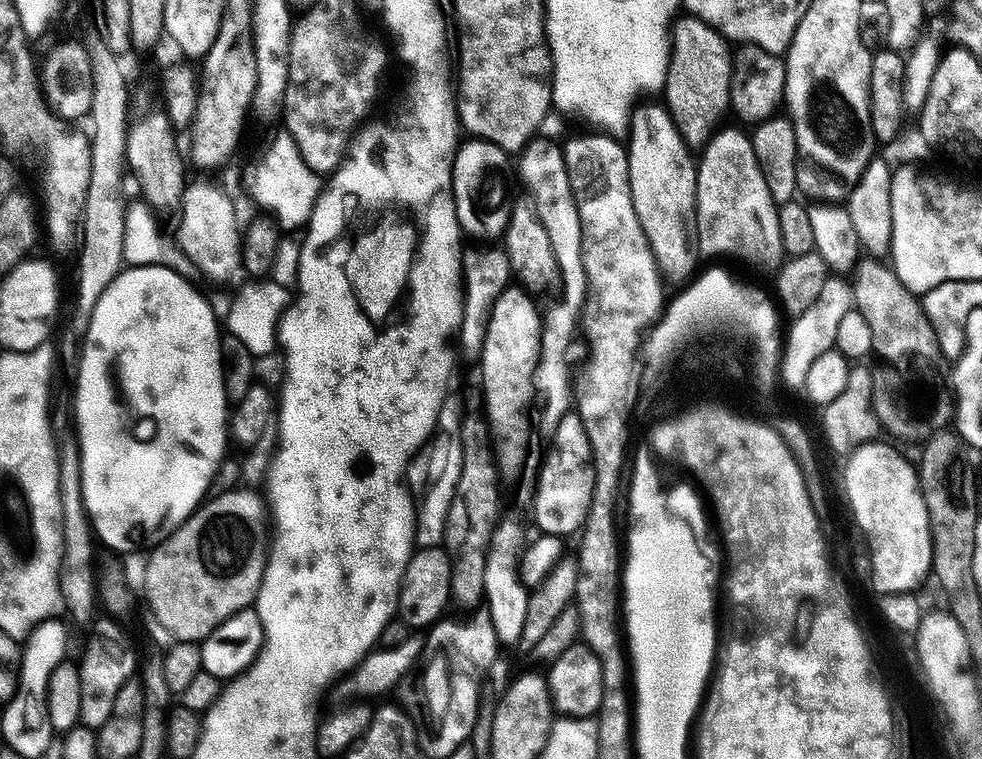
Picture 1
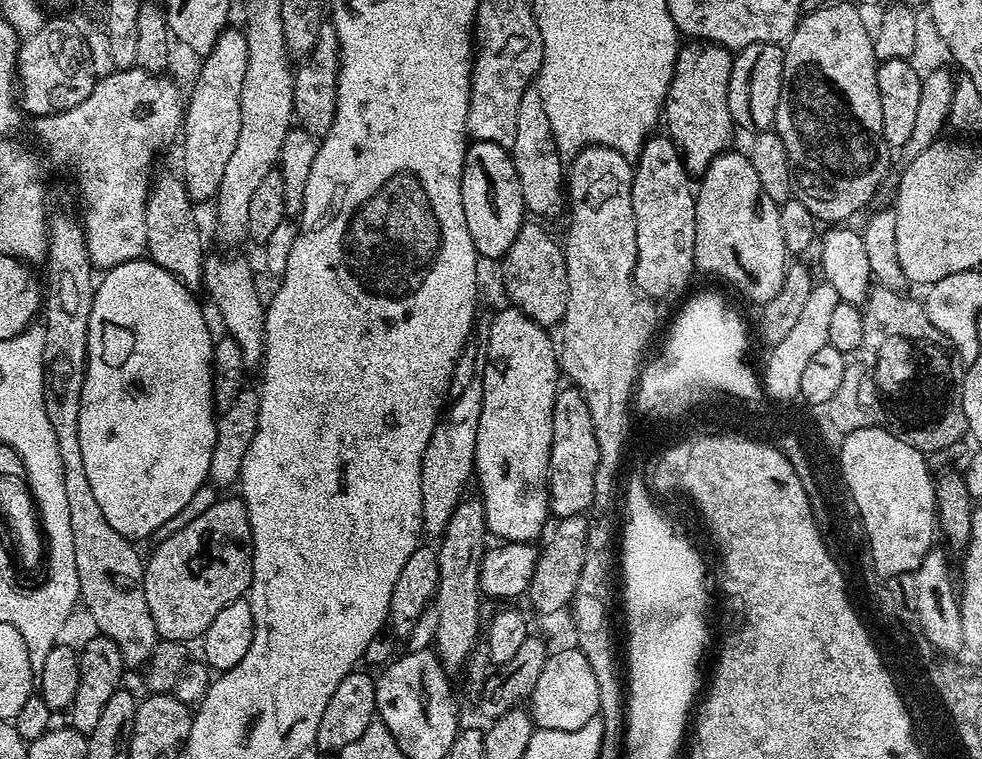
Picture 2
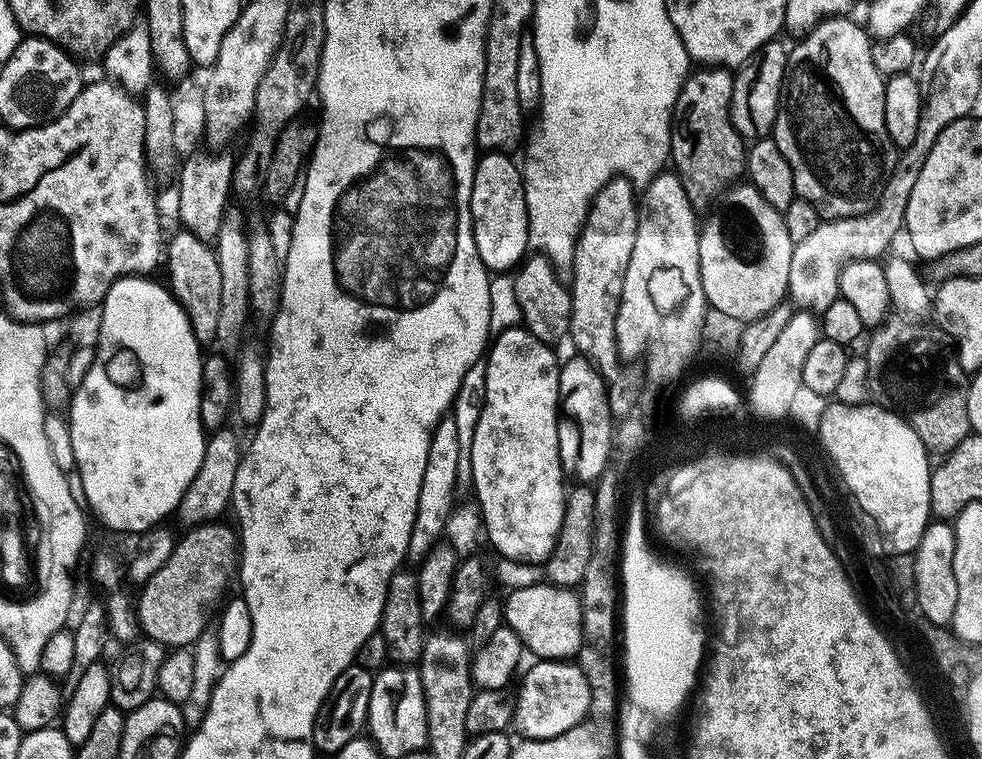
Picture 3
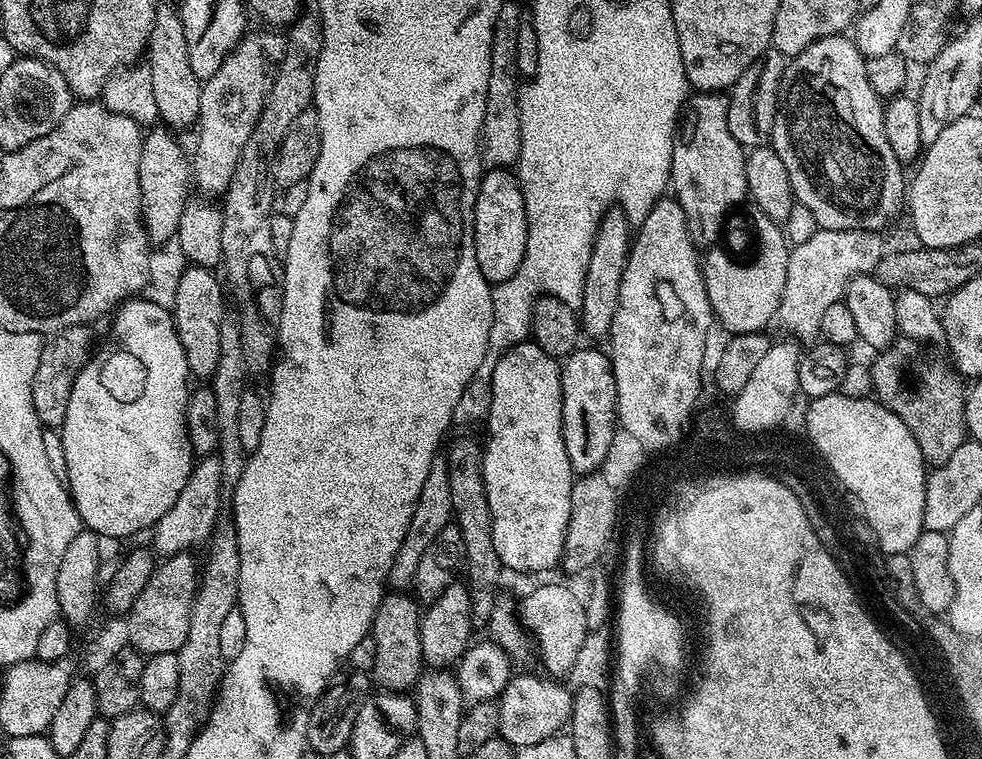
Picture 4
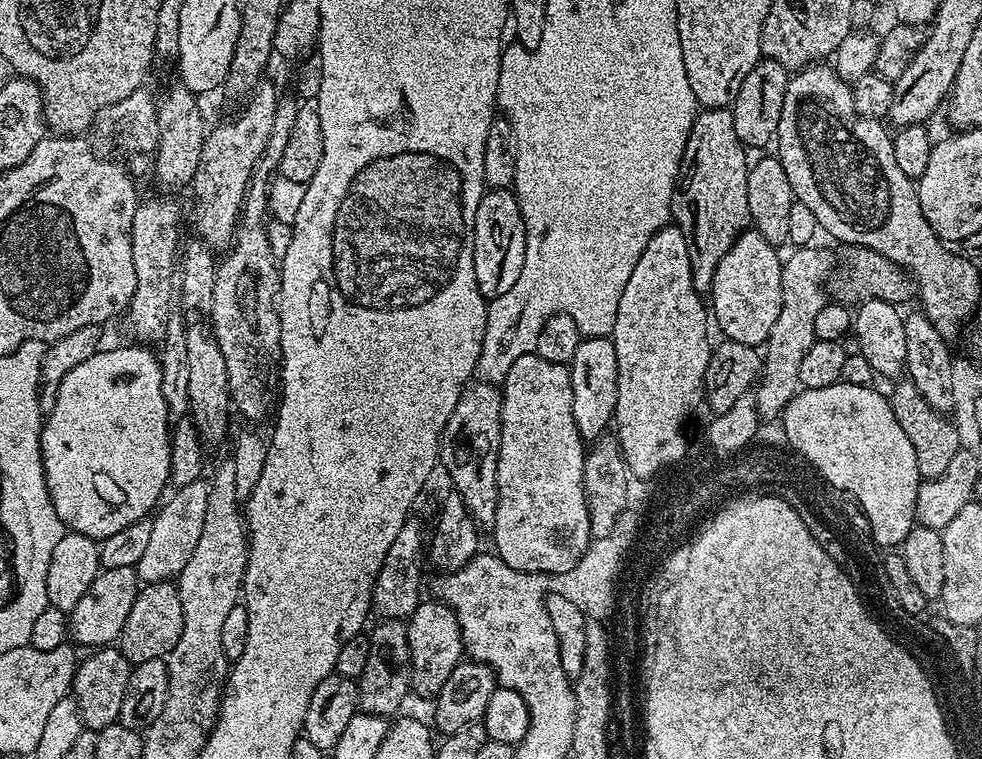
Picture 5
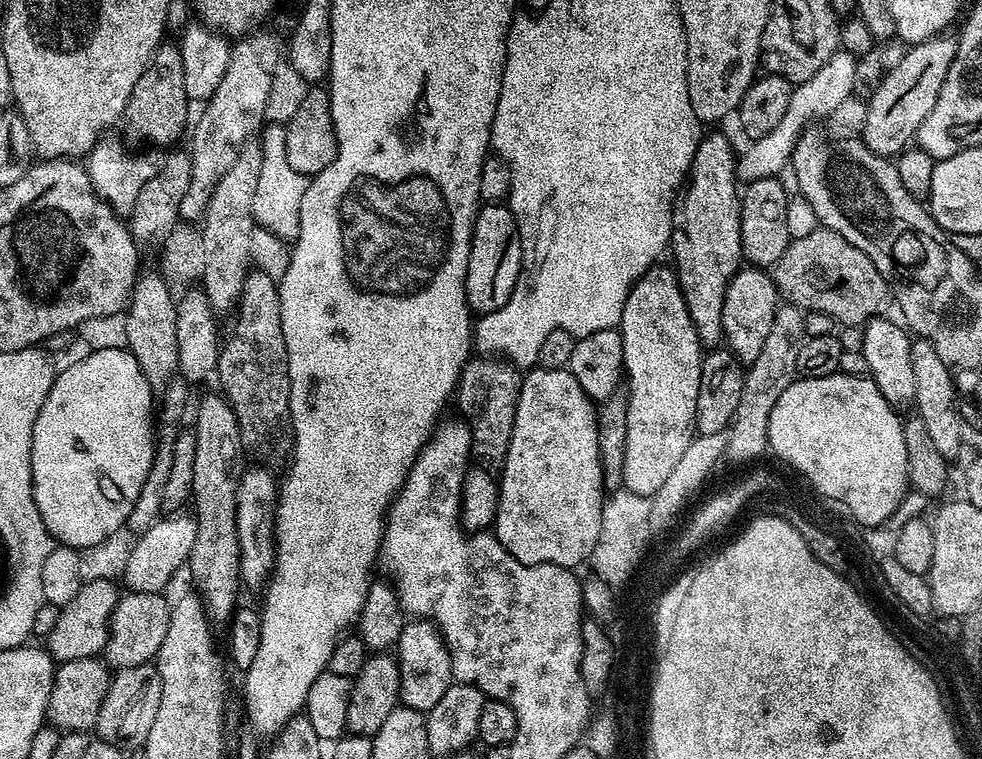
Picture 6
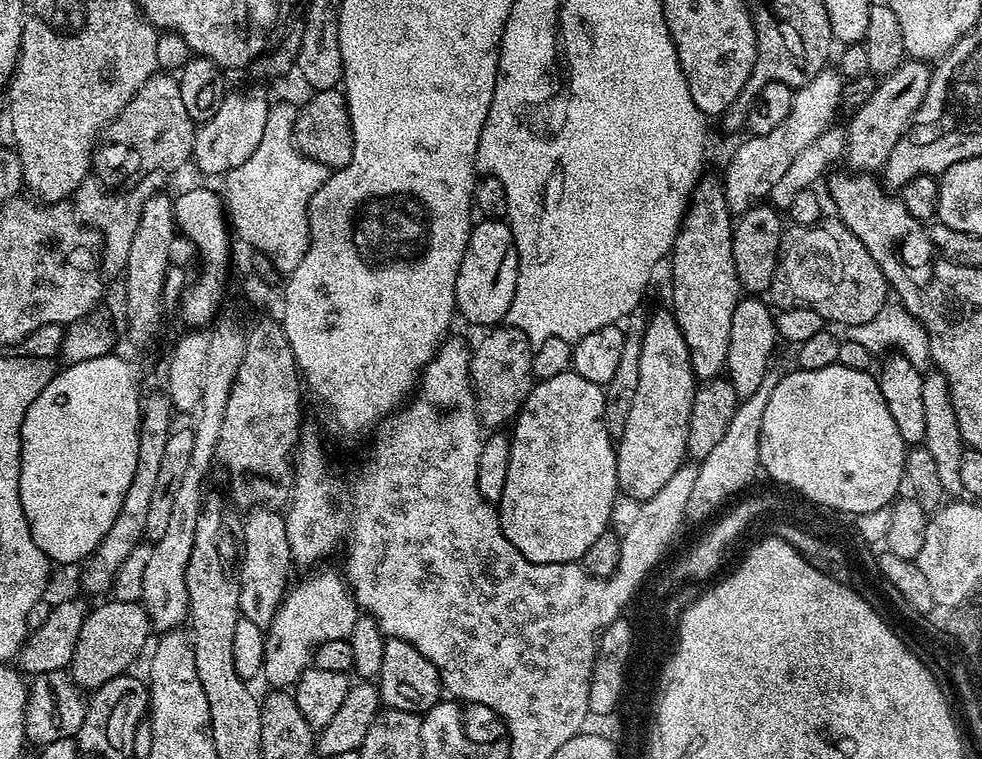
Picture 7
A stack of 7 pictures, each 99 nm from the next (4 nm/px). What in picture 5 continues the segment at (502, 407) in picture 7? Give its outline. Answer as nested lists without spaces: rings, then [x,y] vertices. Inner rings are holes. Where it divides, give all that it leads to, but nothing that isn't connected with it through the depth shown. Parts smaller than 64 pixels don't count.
[[[472,382],[458,398],[458,406],[454,406],[454,414],[444,427],[440,439],[439,467],[444,468],[451,487],[466,502],[466,510],[481,533],[491,533],[496,526],[498,514],[498,450],[502,442],[502,400],[504,393],[495,383]]]

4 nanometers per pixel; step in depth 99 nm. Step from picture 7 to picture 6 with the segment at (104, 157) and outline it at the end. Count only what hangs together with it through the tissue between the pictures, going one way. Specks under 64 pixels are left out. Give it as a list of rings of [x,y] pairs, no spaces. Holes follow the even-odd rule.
[[[161,43],[150,58],[142,78],[134,85],[124,110],[123,119],[128,120],[128,128],[140,140],[149,140],[149,145],[172,144],[185,132],[190,124],[188,107],[190,101],[186,94],[186,77],[182,75],[182,54],[179,43]]]

